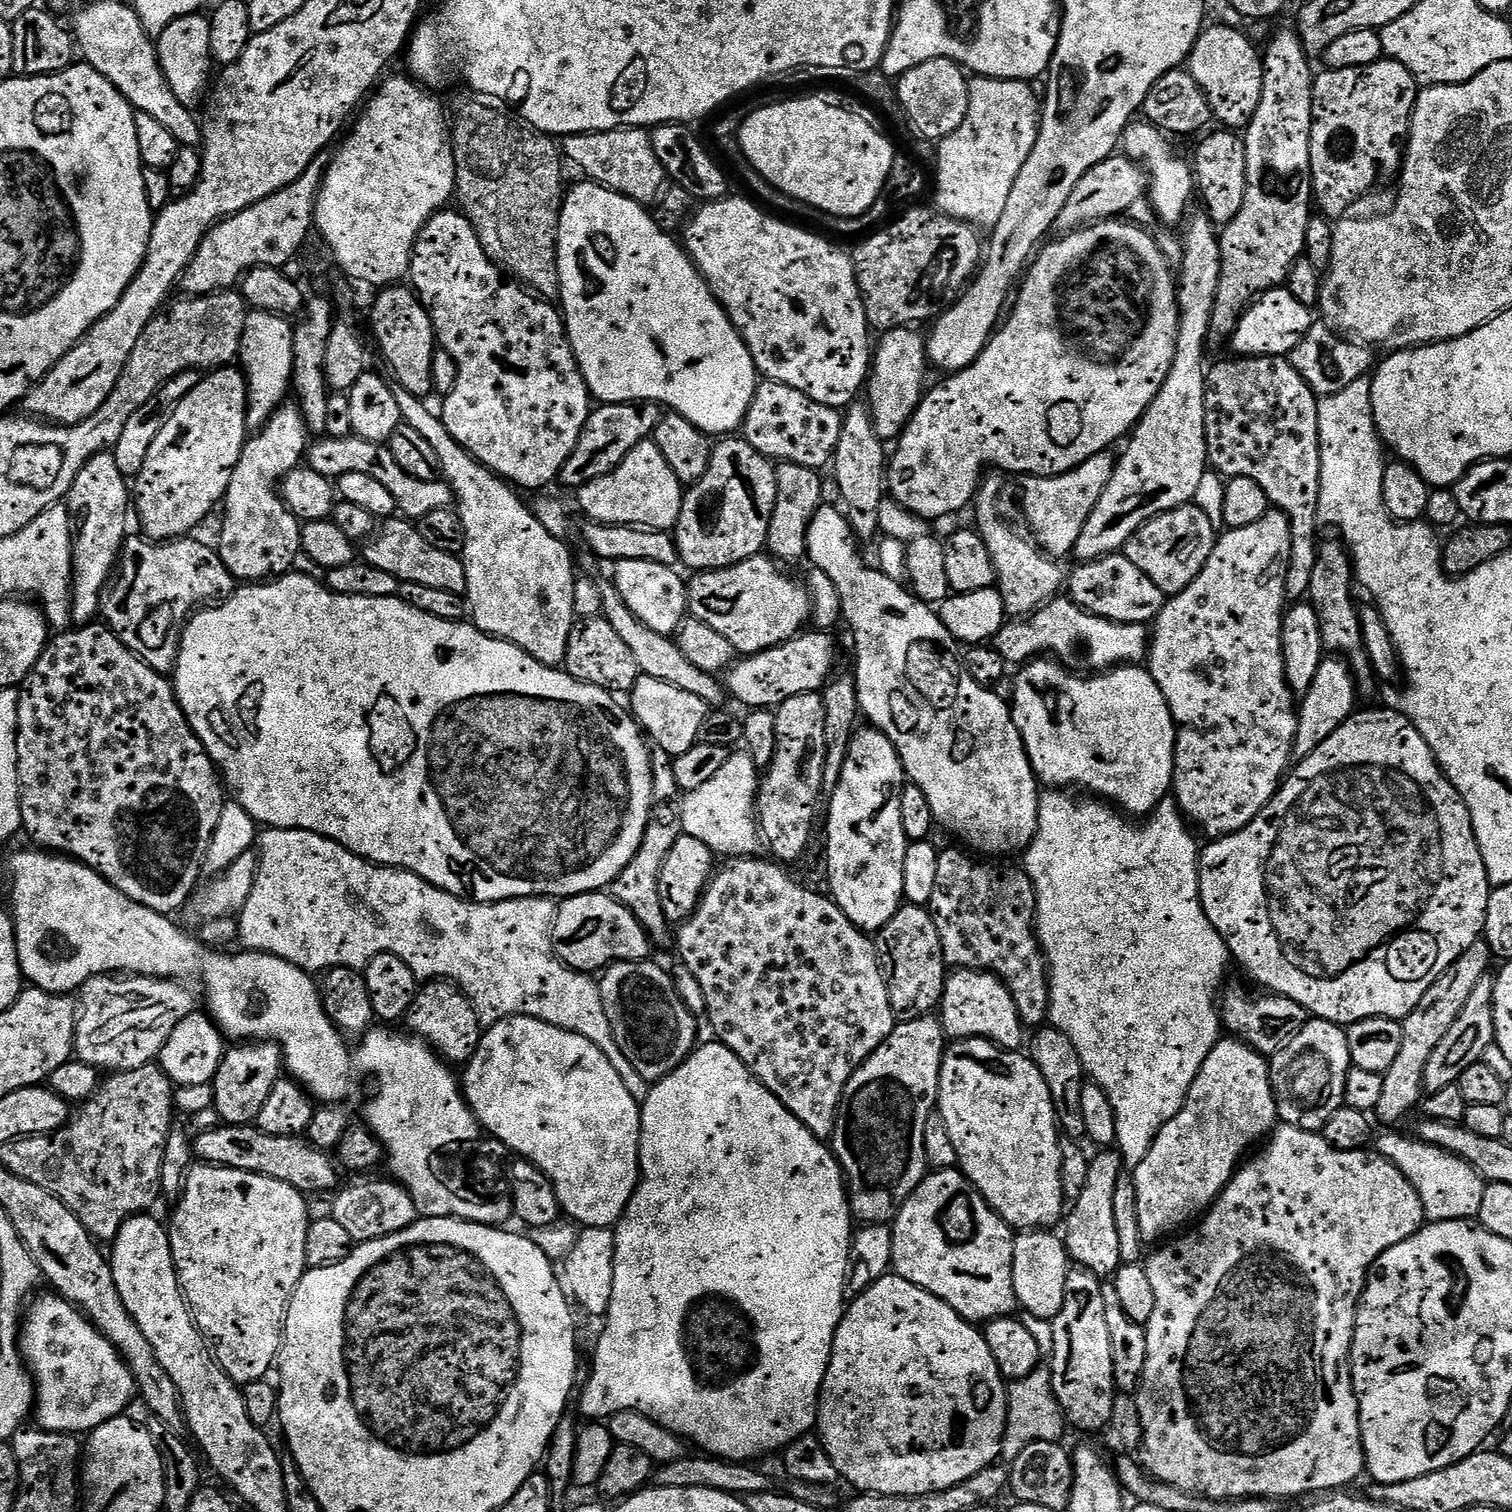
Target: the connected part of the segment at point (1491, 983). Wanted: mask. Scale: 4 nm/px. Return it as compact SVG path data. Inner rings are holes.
M1486 974L1478 982L1478 986L1474 986L1474 994L1470 994L1466 1006L1462 1006L1462 1014L1458 1014L1458 1022L1454 1022L1454 1026L1450 1026L1450 1030L1446 1033L1446 1038L1442 1038L1442 1042L1438 1042L1434 1054L1430 1056L1430 1062L1426 1064L1424 1086L1428 1092L1437 1092L1444 1089L1445 1086L1459 1084L1462 1074L1466 1074L1466 1070L1470 1070L1470 1066L1481 1063L1487 1048L1496 1043L1495 985L1495 979Z

